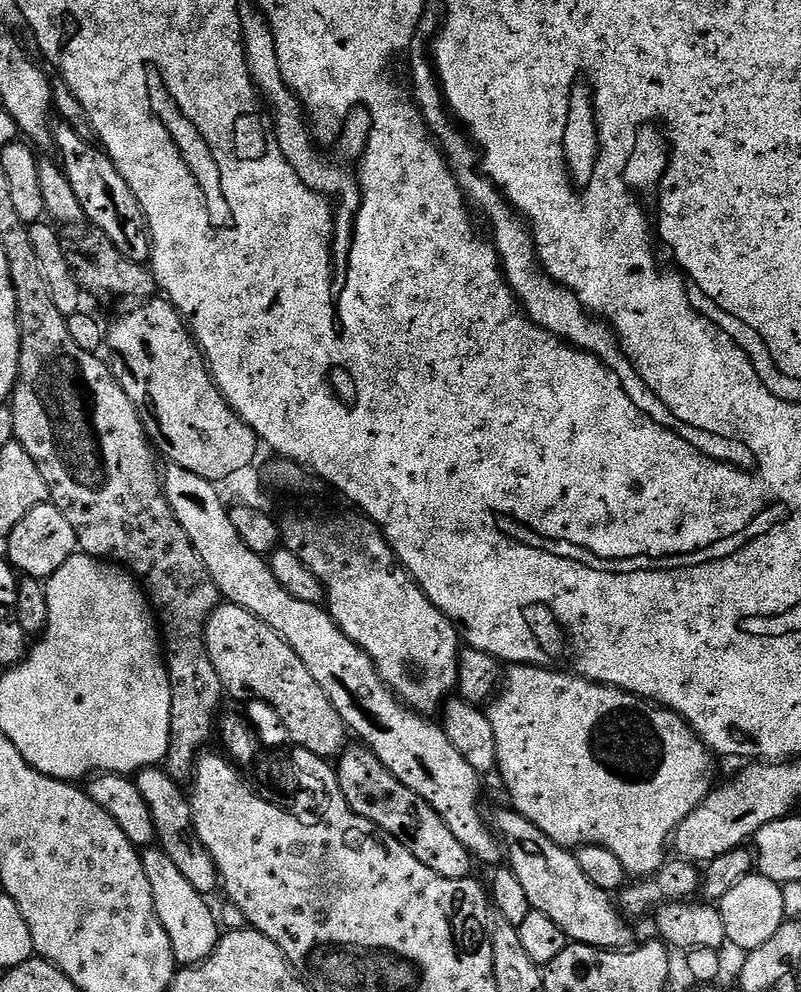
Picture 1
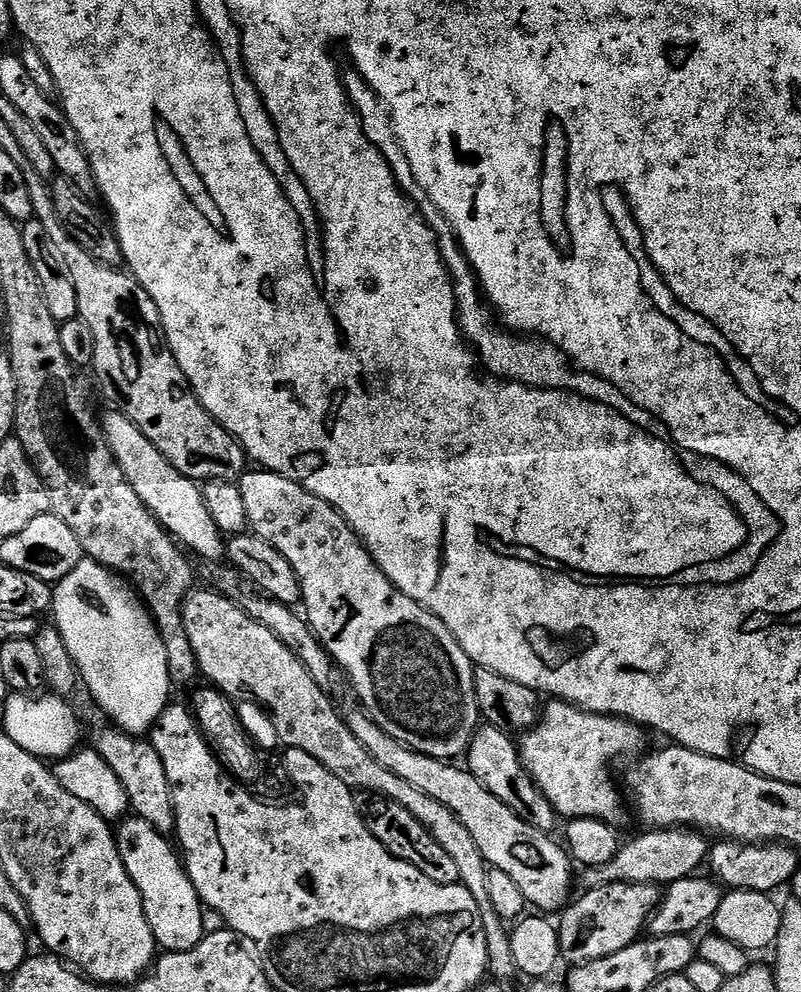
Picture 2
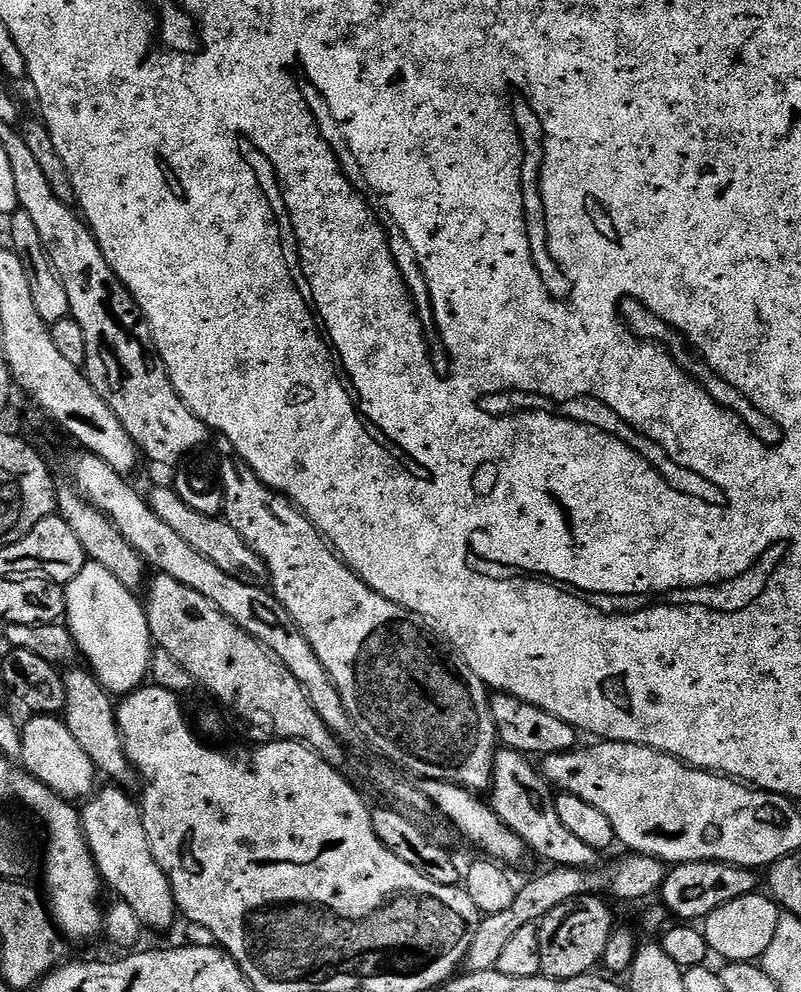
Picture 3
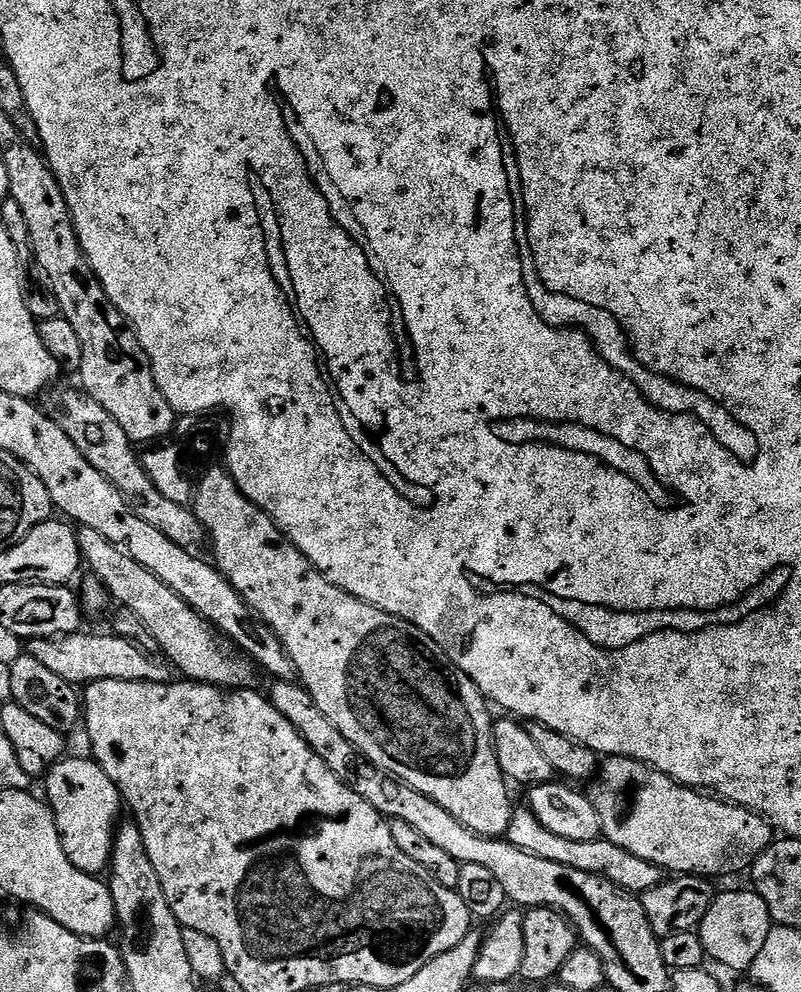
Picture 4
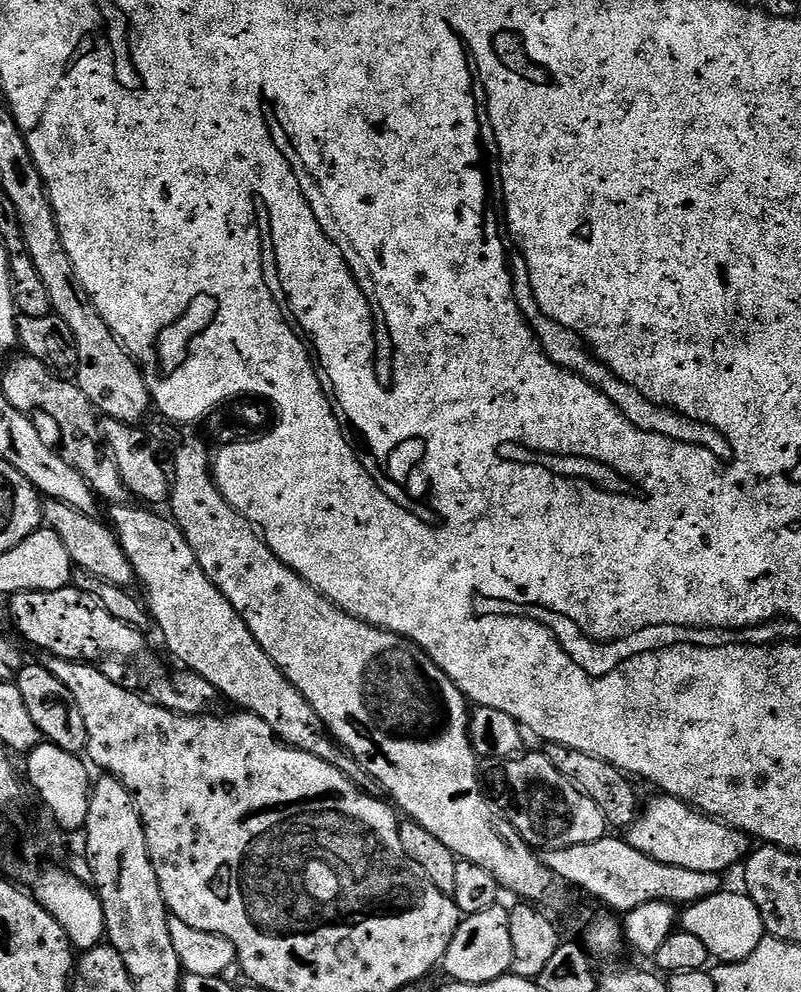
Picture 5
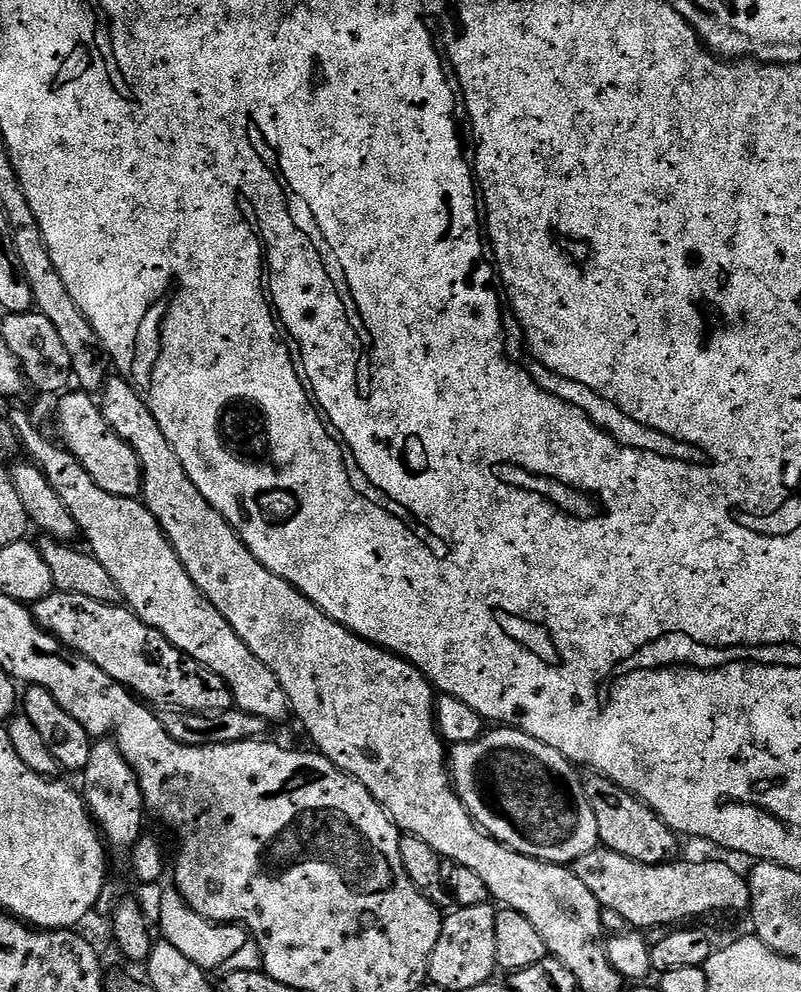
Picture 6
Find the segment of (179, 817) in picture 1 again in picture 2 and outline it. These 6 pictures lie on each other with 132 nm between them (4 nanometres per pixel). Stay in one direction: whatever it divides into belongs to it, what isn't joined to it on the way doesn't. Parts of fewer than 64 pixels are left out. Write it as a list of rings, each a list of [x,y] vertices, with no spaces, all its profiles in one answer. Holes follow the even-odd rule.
[[[111,722],[103,723],[94,725],[89,732],[87,729],[87,743],[100,755],[102,762],[106,762],[106,766],[110,766],[114,774],[118,774],[118,782],[126,786],[129,809],[146,822],[150,822],[154,830],[158,830],[163,836],[171,837],[176,831],[172,787],[166,778],[166,766],[162,766],[162,758],[158,758],[158,750],[154,750],[151,743],[134,737],[129,732],[123,732]]]

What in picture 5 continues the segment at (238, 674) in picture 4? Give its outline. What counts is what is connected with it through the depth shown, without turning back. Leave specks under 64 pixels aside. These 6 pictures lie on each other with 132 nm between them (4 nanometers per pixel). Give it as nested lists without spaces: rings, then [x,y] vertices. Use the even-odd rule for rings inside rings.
[[[45,499],[42,504],[42,520],[58,538],[62,538],[62,546],[66,546],[66,554],[70,554],[73,565],[81,572],[89,572],[107,584],[119,588],[131,589],[137,583],[134,570],[118,542],[116,533],[107,523],[95,520],[95,515],[74,510],[74,506],[66,506],[66,502]]]

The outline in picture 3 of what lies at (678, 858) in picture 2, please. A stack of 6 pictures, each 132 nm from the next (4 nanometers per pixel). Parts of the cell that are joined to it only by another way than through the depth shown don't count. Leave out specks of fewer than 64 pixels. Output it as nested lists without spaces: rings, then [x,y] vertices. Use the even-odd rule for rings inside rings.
[[[624,854],[621,860],[614,864],[605,863],[594,868],[561,868],[553,867],[552,872],[544,872],[533,880],[521,883],[516,890],[513,904],[498,914],[484,916],[478,930],[474,934],[474,942],[470,942],[466,968],[469,972],[490,972],[495,969],[498,958],[502,958],[502,949],[506,947],[527,924],[539,925],[540,921],[554,910],[554,906],[562,906],[579,896],[589,894],[604,894],[609,888],[622,900],[644,900],[647,896],[655,897],[664,887],[664,879],[669,874],[663,860],[656,860],[652,856],[638,856]]]

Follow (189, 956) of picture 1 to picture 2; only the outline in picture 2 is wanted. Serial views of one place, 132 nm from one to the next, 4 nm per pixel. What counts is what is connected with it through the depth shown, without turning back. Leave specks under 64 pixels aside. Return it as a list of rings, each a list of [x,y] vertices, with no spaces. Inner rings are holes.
[[[135,814],[119,821],[114,835],[122,866],[126,866],[126,874],[130,874],[134,886],[138,886],[142,910],[146,910],[146,922],[150,922],[157,945],[164,952],[194,950],[206,935],[202,926],[205,907],[194,890],[194,882],[190,882],[184,871],[173,841]]]

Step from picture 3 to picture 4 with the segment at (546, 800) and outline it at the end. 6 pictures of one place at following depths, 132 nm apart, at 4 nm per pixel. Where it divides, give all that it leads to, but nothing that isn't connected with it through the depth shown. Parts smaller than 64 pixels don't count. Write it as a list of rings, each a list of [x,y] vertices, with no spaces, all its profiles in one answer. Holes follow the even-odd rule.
[[[527,806],[517,807],[513,811],[506,839],[509,844],[518,846],[518,850],[538,854],[538,858],[546,858],[546,862],[562,862],[562,866],[574,866],[574,870],[586,870],[595,876],[604,876],[628,892],[642,894],[662,882],[662,869],[657,864],[646,862],[646,858],[638,858],[638,854],[630,854],[630,850],[622,850],[622,846],[614,846],[614,842],[603,838],[585,844],[570,842],[570,838],[558,838],[558,834],[550,834],[550,830],[538,822]]]

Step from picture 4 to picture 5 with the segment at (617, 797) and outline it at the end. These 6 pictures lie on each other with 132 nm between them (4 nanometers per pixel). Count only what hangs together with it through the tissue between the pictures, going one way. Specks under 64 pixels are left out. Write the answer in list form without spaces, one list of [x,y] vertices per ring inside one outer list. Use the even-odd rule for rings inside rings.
[[[656,794],[645,808],[643,805],[632,827],[627,829],[626,839],[630,846],[634,846],[634,850],[642,850],[642,854],[658,862],[666,862],[670,866],[682,866],[682,870],[702,870],[717,874],[724,874],[727,868],[734,867],[736,863],[737,867],[750,852],[750,847],[748,848],[750,837],[747,832],[739,832],[737,828],[717,820],[714,816],[704,815],[683,800],[663,794]]]

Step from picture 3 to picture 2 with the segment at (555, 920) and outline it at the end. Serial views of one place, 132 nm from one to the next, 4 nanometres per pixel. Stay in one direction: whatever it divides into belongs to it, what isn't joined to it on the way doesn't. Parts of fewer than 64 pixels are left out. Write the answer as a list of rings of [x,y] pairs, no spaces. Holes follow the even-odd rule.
[[[599,884],[583,894],[563,909],[558,920],[560,955],[568,966],[594,962],[635,944],[647,929],[652,911],[660,904],[662,892],[654,884]]]

